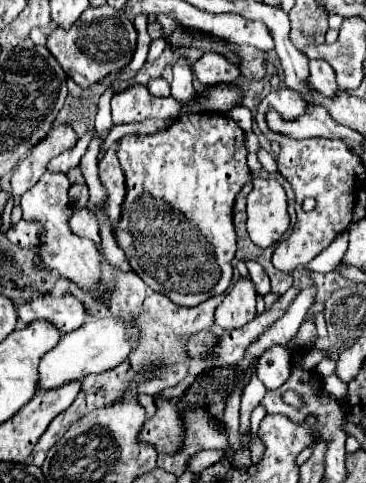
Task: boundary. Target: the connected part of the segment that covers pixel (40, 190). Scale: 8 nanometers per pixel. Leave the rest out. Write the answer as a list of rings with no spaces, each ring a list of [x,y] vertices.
[[[48,172],[44,174],[36,186],[32,186],[24,196],[22,196],[22,218],[40,222],[42,234],[40,234],[40,252],[38,252],[38,270],[56,270],[62,278],[78,284],[84,292],[92,294],[96,300],[104,302],[104,290],[106,286],[102,284],[102,274],[100,274],[100,260],[102,256],[98,254],[96,246],[92,240],[76,236],[68,220],[74,214],[74,206],[70,206],[68,198],[68,188],[70,180],[66,174],[60,172]]]

